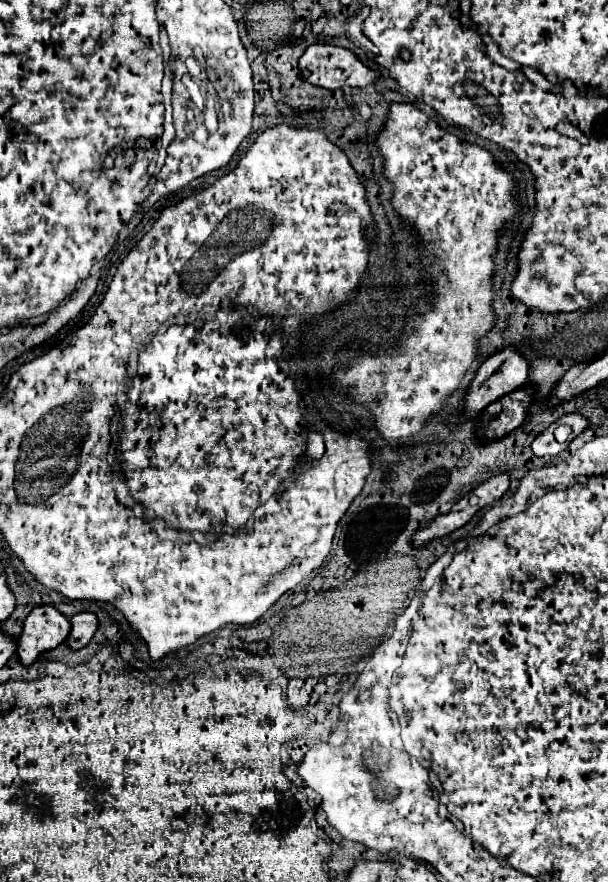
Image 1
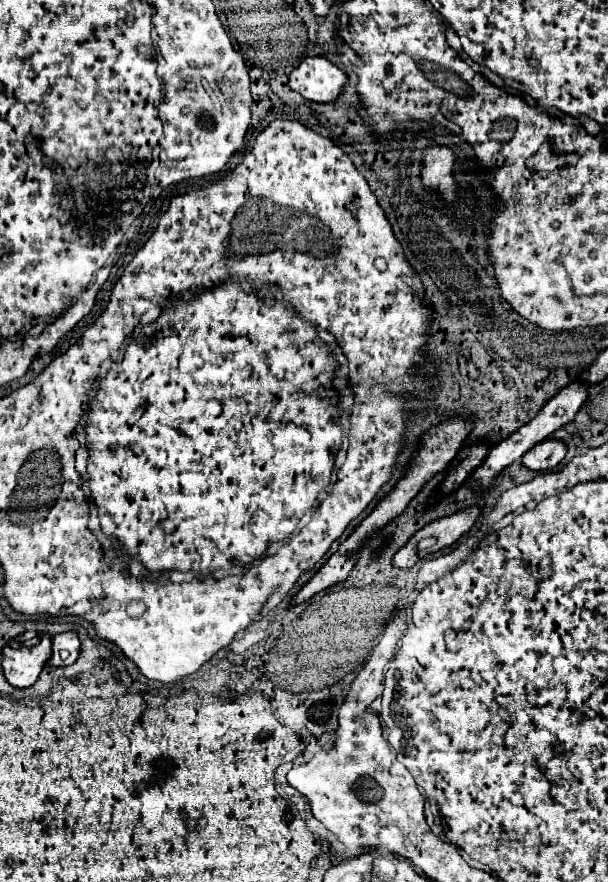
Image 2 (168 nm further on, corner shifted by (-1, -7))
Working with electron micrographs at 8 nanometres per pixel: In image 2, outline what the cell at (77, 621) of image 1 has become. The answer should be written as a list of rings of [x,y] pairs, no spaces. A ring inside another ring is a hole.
[[[65,631],[53,637],[53,655],[49,659],[51,665],[71,665],[81,655],[81,641],[75,631]]]

